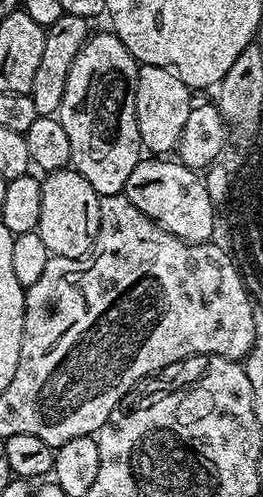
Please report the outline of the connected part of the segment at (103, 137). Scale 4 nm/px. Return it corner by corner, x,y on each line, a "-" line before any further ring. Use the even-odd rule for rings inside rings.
93,32
77,51
63,78
65,89
60,97
58,116
66,130
66,139
70,139
70,165
100,197
123,194
130,171
142,158
136,98
130,76
137,68
136,58
115,33

